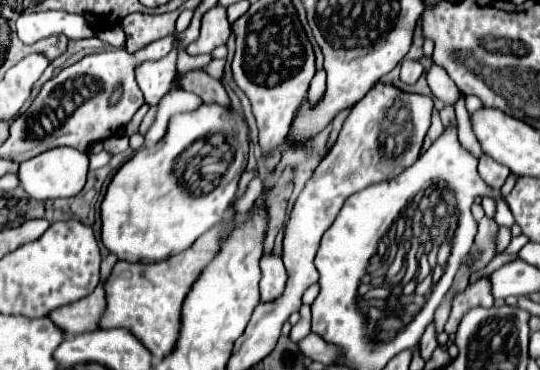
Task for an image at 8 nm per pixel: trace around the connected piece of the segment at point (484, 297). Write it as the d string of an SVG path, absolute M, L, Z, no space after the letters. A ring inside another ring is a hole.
M480 279L476 285L468 285L452 303L452 311L446 323L446 333L456 333L456 327L460 325L460 319L472 309L472 307L492 307L494 297L490 293L488 279Z

